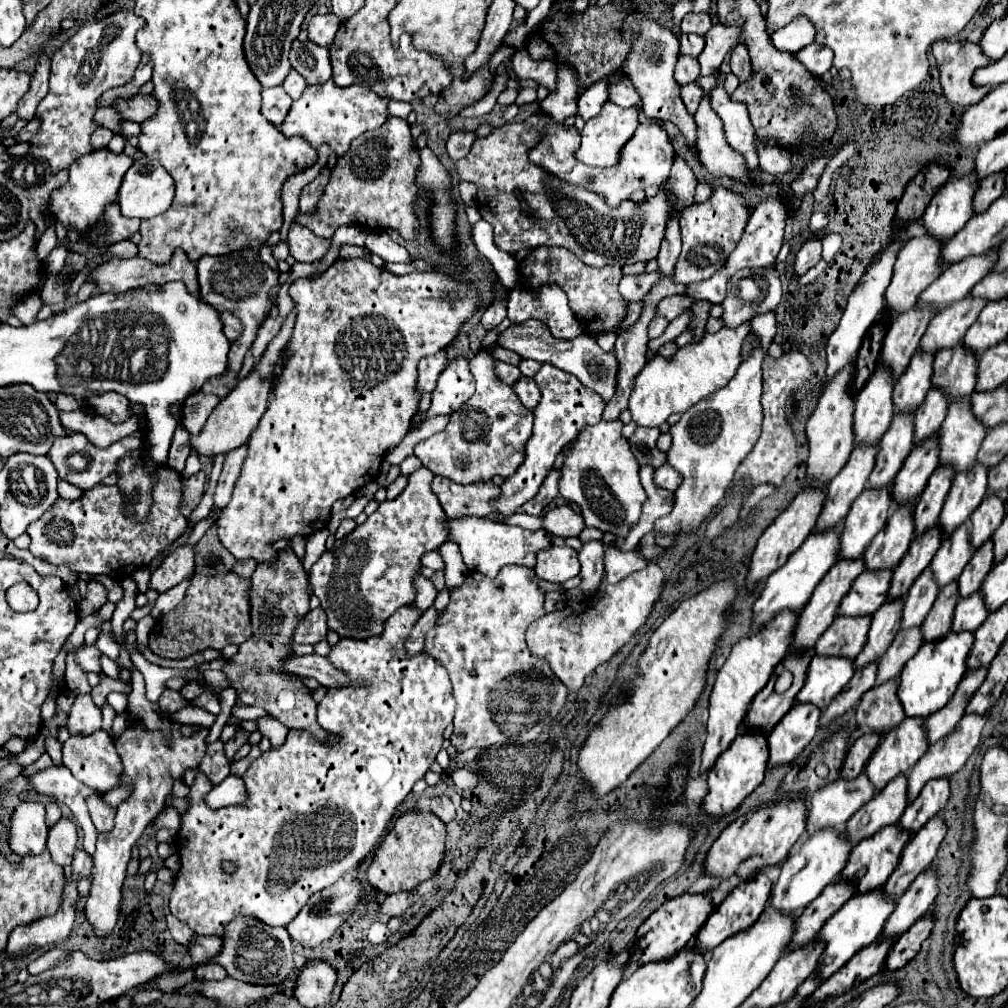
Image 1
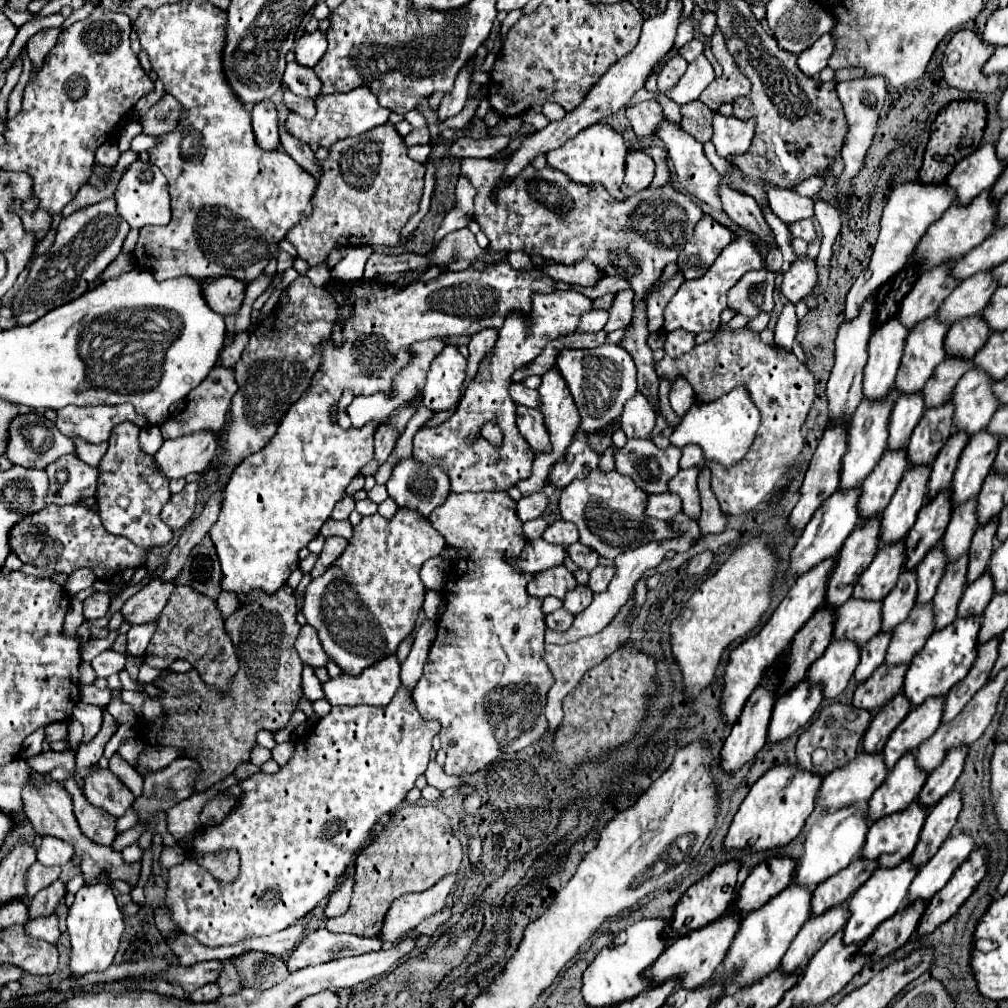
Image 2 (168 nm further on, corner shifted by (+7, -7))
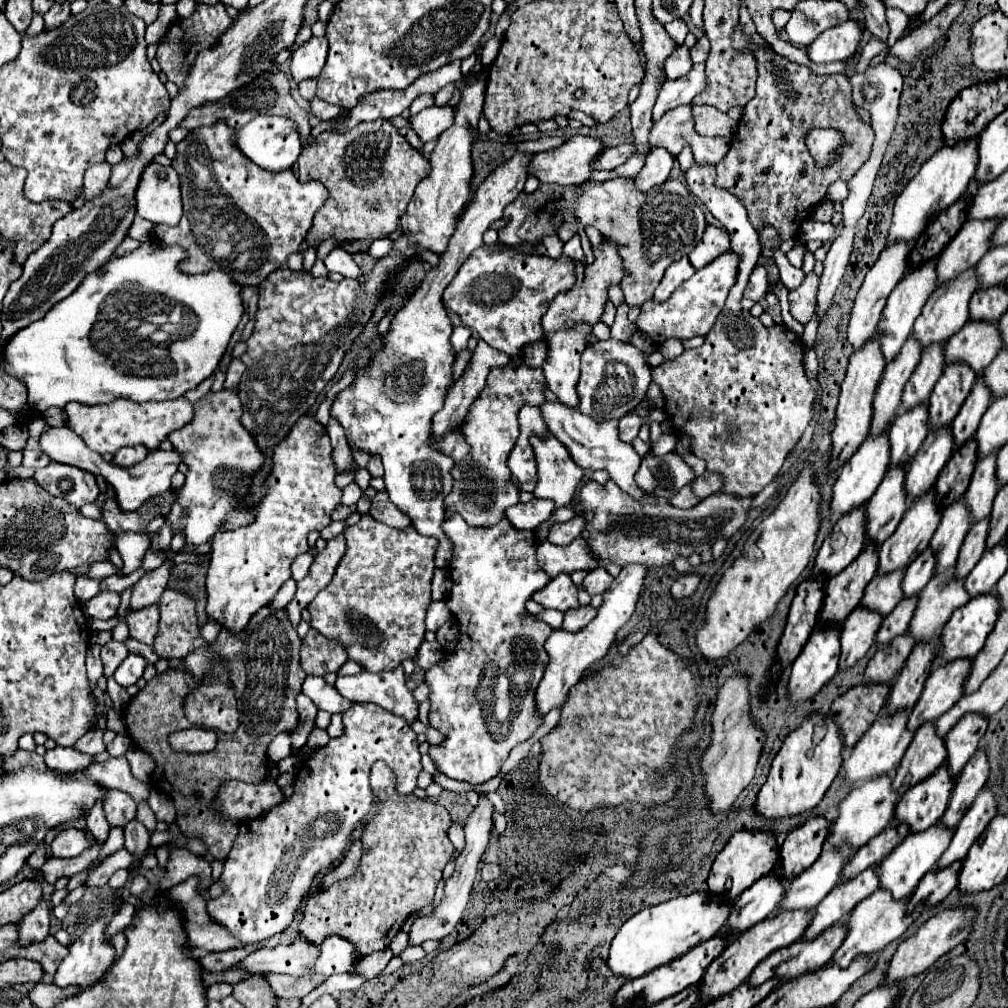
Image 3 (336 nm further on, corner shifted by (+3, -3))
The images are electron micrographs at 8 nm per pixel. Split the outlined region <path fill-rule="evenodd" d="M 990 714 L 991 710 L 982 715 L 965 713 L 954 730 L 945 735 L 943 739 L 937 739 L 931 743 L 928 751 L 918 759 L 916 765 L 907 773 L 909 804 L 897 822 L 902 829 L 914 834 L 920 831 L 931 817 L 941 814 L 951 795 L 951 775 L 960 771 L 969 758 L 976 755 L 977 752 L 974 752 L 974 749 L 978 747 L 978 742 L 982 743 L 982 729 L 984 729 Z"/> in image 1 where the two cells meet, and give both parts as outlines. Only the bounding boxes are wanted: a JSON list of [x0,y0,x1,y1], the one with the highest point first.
[[907,710,991,802],[897,778,950,834]]

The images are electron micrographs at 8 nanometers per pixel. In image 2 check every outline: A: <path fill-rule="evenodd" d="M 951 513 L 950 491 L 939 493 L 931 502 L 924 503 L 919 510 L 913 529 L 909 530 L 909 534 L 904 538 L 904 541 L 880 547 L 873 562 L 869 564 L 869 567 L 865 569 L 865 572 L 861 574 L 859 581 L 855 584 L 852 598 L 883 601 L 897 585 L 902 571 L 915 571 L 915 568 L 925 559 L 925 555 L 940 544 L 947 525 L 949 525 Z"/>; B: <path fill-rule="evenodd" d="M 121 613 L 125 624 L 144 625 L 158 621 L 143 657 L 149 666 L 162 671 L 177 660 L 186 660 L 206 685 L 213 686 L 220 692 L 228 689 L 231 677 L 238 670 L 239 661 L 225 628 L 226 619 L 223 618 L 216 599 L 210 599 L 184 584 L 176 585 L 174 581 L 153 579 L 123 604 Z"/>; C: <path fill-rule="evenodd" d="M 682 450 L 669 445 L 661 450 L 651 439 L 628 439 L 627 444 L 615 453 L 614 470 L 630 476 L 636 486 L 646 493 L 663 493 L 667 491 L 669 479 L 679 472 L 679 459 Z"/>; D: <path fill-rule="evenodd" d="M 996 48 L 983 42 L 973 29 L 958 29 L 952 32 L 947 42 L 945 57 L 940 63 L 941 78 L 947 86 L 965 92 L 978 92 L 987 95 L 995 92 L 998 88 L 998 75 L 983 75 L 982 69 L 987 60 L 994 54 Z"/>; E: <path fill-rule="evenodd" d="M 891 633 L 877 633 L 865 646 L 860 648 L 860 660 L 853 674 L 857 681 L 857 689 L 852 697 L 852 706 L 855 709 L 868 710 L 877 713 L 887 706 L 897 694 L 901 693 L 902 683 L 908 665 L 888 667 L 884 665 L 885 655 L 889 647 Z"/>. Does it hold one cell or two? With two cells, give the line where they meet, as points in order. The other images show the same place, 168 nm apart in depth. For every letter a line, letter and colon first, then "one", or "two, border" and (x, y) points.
A: two, border (904, 541), (904, 556), (902, 570)
B: two, border (176, 585), (162, 607), (158, 620)
C: one
D: one
E: two, border (883, 665), (881, 664), (868, 678), (857, 685)

